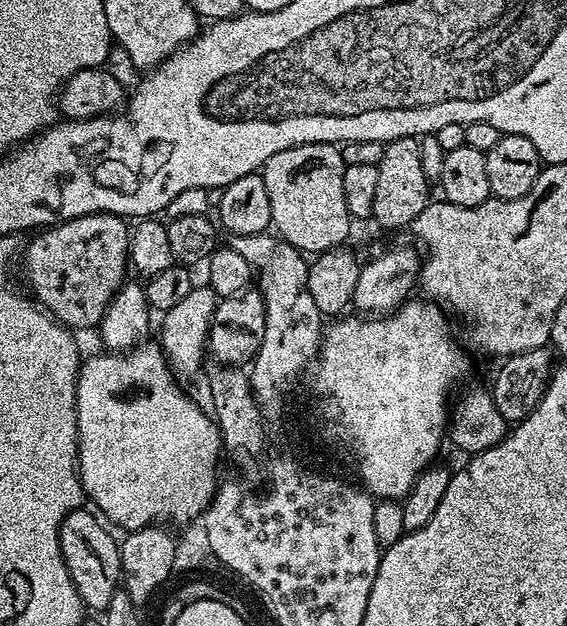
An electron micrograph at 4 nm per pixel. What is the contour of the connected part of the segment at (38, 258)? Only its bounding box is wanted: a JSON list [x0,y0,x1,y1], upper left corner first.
[25,214,130,332]

